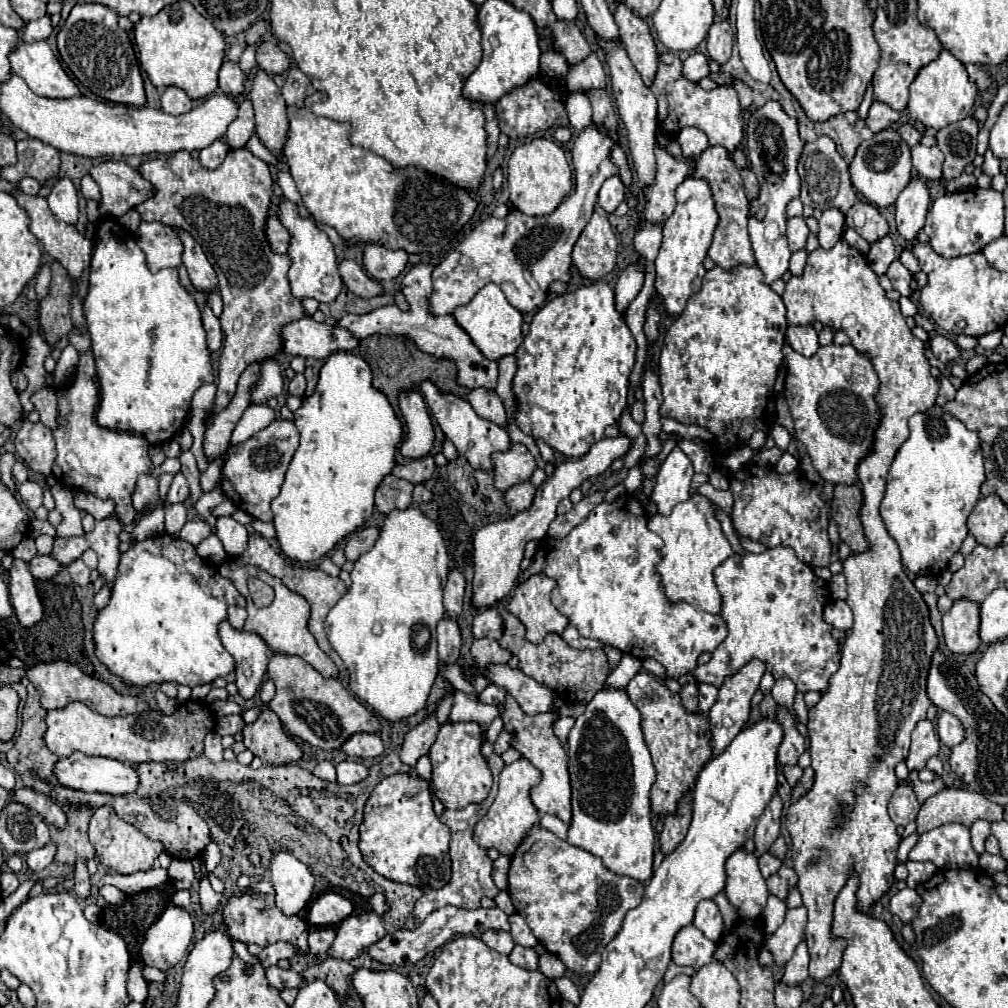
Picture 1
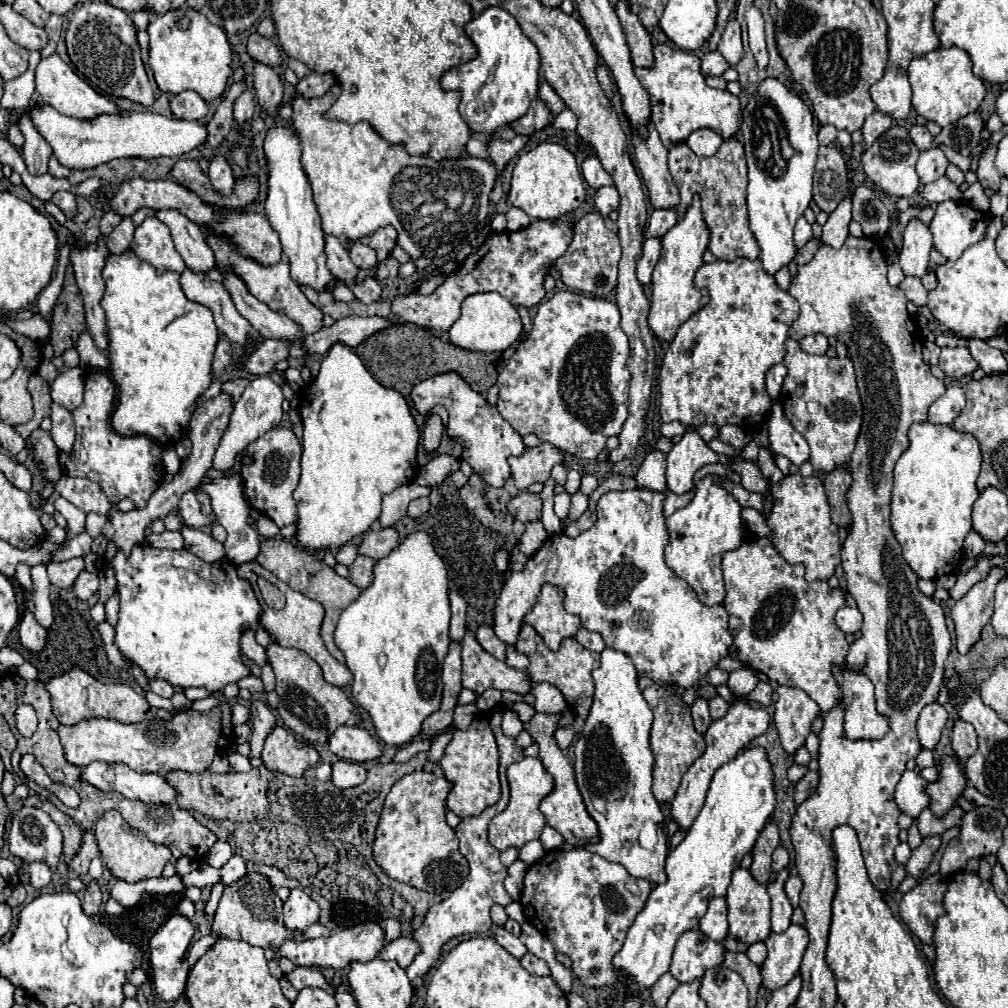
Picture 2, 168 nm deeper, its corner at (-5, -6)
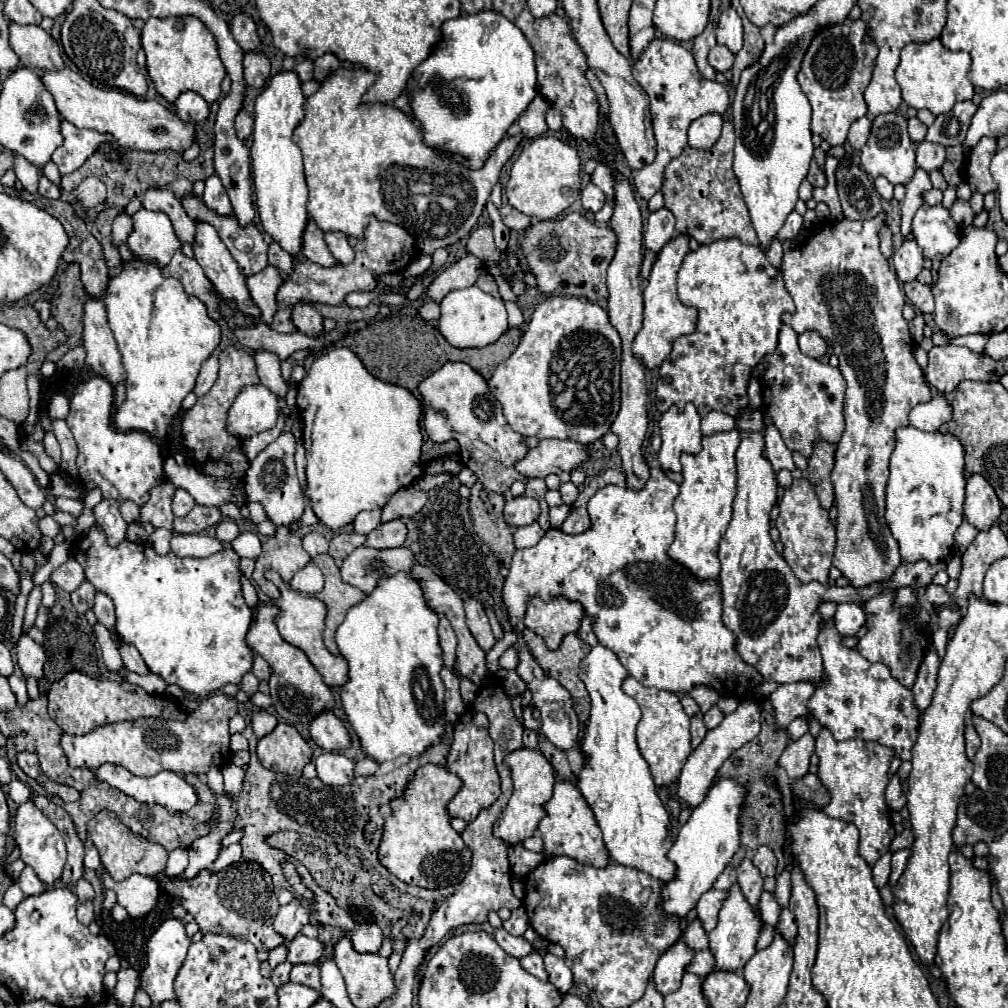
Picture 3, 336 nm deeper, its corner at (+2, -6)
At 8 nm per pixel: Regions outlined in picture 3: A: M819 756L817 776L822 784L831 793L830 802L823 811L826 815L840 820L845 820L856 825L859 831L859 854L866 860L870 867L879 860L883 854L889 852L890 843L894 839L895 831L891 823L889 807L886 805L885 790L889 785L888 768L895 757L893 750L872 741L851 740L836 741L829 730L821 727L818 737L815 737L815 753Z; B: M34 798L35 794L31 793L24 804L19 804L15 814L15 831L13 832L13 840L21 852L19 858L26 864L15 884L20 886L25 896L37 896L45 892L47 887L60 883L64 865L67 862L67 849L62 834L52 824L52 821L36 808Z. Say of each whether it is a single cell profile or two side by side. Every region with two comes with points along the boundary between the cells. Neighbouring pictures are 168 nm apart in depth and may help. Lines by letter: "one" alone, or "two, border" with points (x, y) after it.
A: one
B: two, border (26, 865), (36, 875), (47, 886)

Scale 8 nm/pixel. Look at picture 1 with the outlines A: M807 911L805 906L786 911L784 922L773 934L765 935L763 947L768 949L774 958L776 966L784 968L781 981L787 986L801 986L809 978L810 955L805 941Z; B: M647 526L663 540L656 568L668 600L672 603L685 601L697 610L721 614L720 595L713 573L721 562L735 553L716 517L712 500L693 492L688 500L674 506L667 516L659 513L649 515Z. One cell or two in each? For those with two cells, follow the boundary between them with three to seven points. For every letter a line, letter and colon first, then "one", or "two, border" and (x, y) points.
A: two, border (804, 941), (802, 940), (797, 944), (789, 960), (782, 966)
B: one

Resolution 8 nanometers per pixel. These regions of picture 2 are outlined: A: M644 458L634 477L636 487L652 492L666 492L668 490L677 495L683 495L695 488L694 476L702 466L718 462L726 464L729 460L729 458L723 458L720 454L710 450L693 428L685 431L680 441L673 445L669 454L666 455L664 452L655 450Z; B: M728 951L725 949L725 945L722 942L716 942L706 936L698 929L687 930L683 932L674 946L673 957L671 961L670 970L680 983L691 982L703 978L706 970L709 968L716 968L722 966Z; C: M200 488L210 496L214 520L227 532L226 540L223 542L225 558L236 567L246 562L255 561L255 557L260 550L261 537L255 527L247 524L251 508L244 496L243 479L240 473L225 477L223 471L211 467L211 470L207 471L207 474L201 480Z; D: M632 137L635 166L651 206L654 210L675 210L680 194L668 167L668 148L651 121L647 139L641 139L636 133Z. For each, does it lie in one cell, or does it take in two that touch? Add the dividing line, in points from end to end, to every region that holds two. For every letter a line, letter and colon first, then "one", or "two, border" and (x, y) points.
A: two, border (666, 455), (665, 487), (667, 489)
B: one
C: one
D: one

